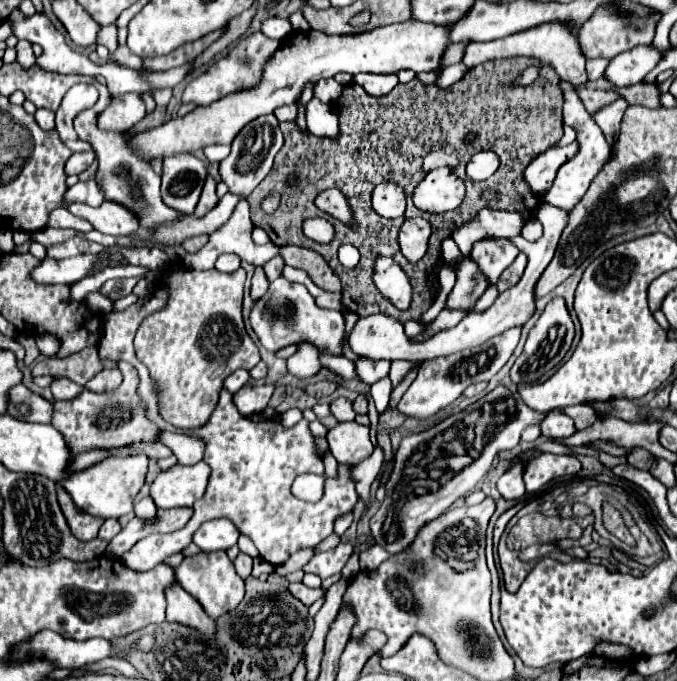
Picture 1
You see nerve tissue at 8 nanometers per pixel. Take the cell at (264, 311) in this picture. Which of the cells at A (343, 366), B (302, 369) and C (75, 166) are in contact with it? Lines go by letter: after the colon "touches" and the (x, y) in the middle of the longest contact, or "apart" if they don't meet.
A: touches (330, 352)
B: touches (309, 342)
C: apart

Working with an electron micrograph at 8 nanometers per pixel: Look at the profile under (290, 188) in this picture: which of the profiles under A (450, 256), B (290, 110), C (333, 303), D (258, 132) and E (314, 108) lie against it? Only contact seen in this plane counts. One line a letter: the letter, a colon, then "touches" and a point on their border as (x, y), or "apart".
A: touches (440, 244)
B: touches (287, 121)
C: touches (341, 302)
D: touches (273, 160)
E: touches (327, 136)

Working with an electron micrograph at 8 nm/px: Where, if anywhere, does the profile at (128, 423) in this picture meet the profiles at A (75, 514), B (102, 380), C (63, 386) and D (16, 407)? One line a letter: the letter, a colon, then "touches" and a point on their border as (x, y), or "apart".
A: apart
B: touches (113, 389)
C: touches (68, 398)
D: touches (52, 413)

